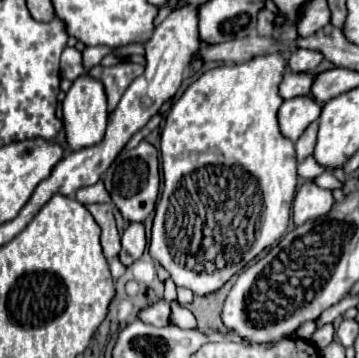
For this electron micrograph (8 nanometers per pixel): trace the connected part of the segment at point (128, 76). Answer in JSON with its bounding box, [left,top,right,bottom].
[89,64,143,112]

